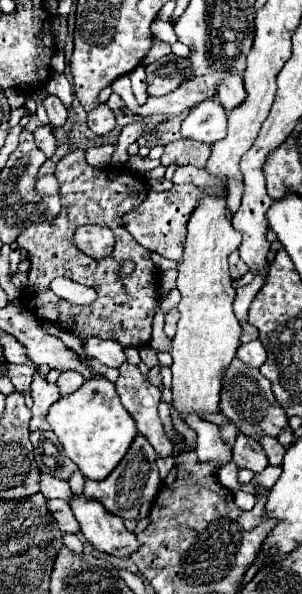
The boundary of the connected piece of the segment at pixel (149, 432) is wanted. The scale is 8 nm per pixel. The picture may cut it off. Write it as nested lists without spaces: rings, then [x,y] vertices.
[[[128,363],[120,367],[120,377],[114,385],[122,405],[134,417],[138,425],[138,433],[142,433],[150,441],[150,445],[156,449],[158,455],[168,457],[174,447],[164,435],[164,425],[158,417],[160,389],[150,385],[138,367]]]

